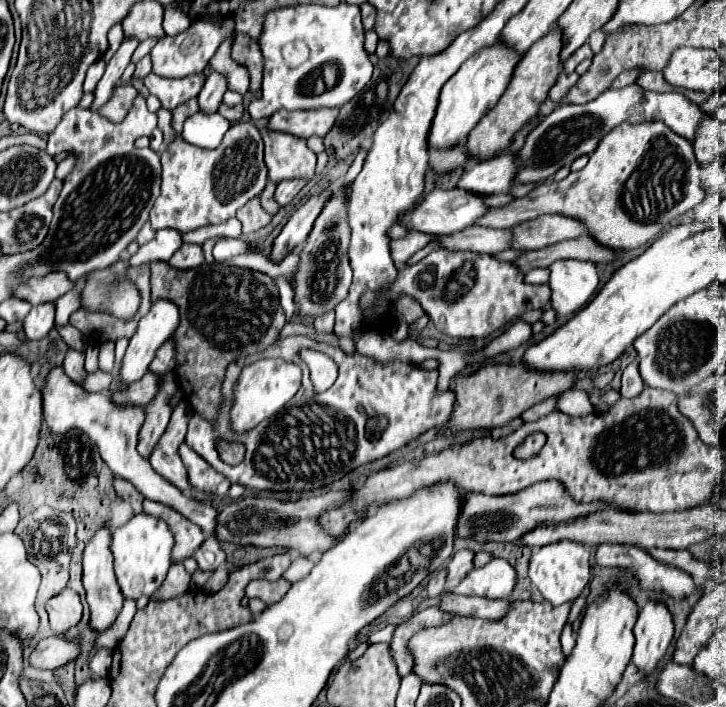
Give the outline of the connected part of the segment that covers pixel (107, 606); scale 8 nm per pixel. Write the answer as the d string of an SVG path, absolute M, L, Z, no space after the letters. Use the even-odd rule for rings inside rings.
M100 529L94 539L84 549L84 589L86 589L86 601L90 605L90 629L100 635L104 633L118 617L124 605L124 595L120 593L120 587L116 585L116 573L114 573L114 559L110 551L110 533L108 529Z

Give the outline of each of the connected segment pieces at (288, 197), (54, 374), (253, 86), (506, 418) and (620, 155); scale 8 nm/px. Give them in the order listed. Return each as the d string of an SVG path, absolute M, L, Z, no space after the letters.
M304 179L280 181L280 183L278 183L278 187L276 187L276 195L274 195L274 197L276 197L276 201L278 201L280 205L288 205L304 185L306 185L306 181L304 181Z
M54 367L50 371L48 383L42 387L42 393L44 393L44 419L52 433L66 433L68 429L84 431L96 443L102 459L108 463L114 475L130 481L144 497L170 505L172 509L182 513L186 519L196 523L206 535L216 533L218 511L212 505L186 497L178 487L174 487L164 477L160 477L144 457L140 457L136 449L136 441L138 441L140 425L144 421L144 407L128 407L128 405L122 407L122 405L112 403L110 397L104 393L88 393L80 385L76 385L64 373L62 367Z
M236 33L232 41L232 59L240 65L244 65L250 73L250 89L248 93L260 91L262 85L262 73L264 73L264 59L260 53L260 45L256 45L250 35Z
M482 365L476 373L456 375L450 381L450 389L456 395L454 409L450 413L448 423L444 425L446 435L458 435L464 431L478 429L494 429L510 423L520 417L528 407L564 393L570 389L574 373L536 373L520 365Z
M624 121L618 127L614 127L608 133L608 137L604 137L598 143L596 151L590 155L590 161L584 169L572 171L562 181L546 181L546 183L538 185L526 197L516 199L504 207L488 211L488 217L482 217L478 223L484 227L504 229L504 227L520 225L522 221L528 221L538 215L564 213L570 217L580 217L588 225L590 235L594 235L602 245L612 247L616 251L620 251L620 249L628 251L638 245L644 245L648 239L658 235L670 221L674 221L682 213L690 211L702 199L704 199L704 191L700 185L700 167L696 163L692 143L688 139L676 135L662 121L644 121L644 123Z

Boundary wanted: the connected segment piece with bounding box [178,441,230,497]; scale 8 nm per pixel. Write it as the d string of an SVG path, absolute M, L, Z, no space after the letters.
M182 441L178 453L180 453L186 469L190 471L188 473L190 485L194 485L202 493L212 493L212 495L218 495L218 497L226 497L230 481L224 475L216 473L194 449L188 447L186 441Z

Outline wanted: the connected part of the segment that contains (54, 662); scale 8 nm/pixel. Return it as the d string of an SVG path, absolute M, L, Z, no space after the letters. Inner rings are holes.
M50 635L38 641L38 645L28 657L28 663L38 669L58 669L76 657L78 657L76 641L68 641L60 635Z

